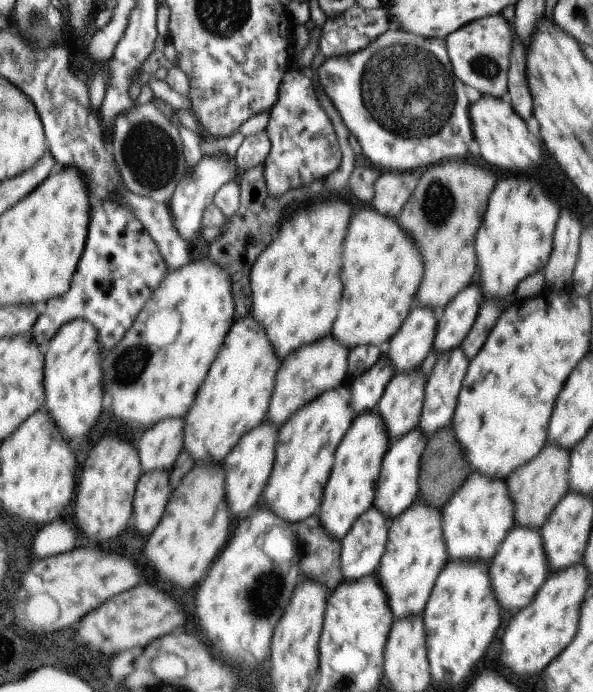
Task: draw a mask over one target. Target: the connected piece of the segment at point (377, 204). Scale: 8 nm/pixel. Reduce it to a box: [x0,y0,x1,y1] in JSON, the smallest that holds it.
[373,172,420,220]

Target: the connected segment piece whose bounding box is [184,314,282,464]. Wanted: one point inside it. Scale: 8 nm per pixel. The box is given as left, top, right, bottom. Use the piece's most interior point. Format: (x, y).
(235, 398)

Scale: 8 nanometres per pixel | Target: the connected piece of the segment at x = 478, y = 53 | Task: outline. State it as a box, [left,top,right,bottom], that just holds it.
[445,15,515,99]

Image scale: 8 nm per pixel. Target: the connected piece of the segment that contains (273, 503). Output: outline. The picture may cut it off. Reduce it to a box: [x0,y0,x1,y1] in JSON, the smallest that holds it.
[265,386,357,524]

